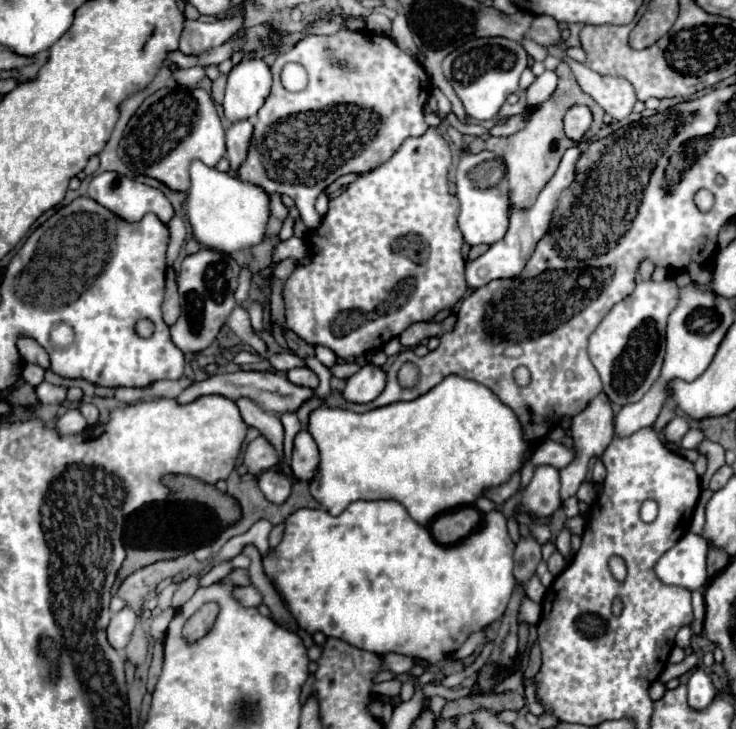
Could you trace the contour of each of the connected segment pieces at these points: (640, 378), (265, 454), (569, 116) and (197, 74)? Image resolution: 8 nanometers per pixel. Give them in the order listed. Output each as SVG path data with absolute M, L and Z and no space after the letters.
M666 278L662 282L654 282L654 280L638 282L634 292L630 296L626 296L622 302L618 302L608 312L608 316L600 322L600 326L594 330L594 334L590 336L590 344L588 344L590 360L600 374L606 396L614 404L626 406L626 404L638 402L650 390L650 386L656 382L656 378L660 376L664 348L666 348L666 320L670 316L670 310L674 310L674 306L678 304L678 290L680 288L672 278Z
M258 436L248 444L244 464L248 466L248 472L258 474L260 470L268 470L278 464L278 454L274 454L274 446L266 442L266 438Z
M574 104L566 112L566 116L564 116L564 132L566 132L566 136L570 140L574 140L576 144L580 144L582 138L584 138L584 134L590 128L590 122L592 122L590 108L582 106L582 104Z
M192 66L186 70L174 70L174 80L182 86L194 88L200 80L206 78L206 68L204 66Z

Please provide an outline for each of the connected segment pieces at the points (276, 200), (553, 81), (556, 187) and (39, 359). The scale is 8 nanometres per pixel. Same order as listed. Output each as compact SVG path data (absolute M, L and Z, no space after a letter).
M272 194L272 196L270 196L270 210L272 210L272 214L274 214L276 218L280 218L280 220L284 220L284 218L288 216L288 208L280 202L280 194Z
M546 70L542 76L538 76L532 82L532 86L526 90L526 102L528 102L528 106L538 106L546 98L550 98L550 94L556 90L556 84L558 84L558 76L552 70Z
M578 146L568 148L560 166L558 166L558 170L556 170L556 174L544 186L544 190L536 196L536 202L532 202L532 206L528 206L526 210L518 210L518 208L510 210L510 228L508 228L506 236L500 242L492 244L488 248L488 252L484 252L474 262L466 262L466 282L468 282L470 288L486 286L490 280L496 280L496 278L516 278L524 270L530 254L534 252L534 246L542 240L542 234L546 234L546 230L550 228L550 220L552 220L552 216L558 208L560 194L566 188L570 188L572 182L574 182L574 166L576 166L580 154L582 152L580 152Z
M20 336L18 342L16 342L16 346L18 346L18 352L20 352L20 360L24 364L30 362L30 364L38 364L42 368L48 368L50 366L50 360L48 360L46 350L34 338Z

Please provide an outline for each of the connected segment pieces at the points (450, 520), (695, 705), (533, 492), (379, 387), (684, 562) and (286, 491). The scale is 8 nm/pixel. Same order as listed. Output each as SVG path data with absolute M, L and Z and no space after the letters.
M460 506L434 518L428 528L438 544L450 546L474 532L474 528L480 524L480 518L482 516L474 506Z
M698 668L690 680L688 680L688 704L692 710L704 710L712 704L712 700L716 698L716 688L710 680L710 676Z
M538 466L522 496L522 510L534 516L552 516L560 506L560 470L554 466Z
M364 364L360 372L348 378L342 396L344 400L354 404L366 404L372 402L384 390L384 382L386 382L386 374L382 368Z
M688 532L656 562L654 570L664 584L698 590L708 582L706 554L708 542L702 536Z
M274 470L260 474L258 486L260 486L262 494L266 496L266 500L270 500L274 504L284 504L292 490L292 482L282 472L274 472Z

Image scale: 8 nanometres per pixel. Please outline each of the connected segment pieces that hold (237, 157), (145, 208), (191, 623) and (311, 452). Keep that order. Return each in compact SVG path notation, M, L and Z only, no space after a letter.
M240 120L230 126L226 132L226 158L230 160L230 170L232 174L238 174L238 166L246 162L246 150L250 146L252 138L252 122L250 120Z
M102 172L102 174L94 176L92 182L90 182L90 186L88 186L88 196L92 200L96 200L98 204L102 204L104 208L108 208L114 214L118 214L126 222L138 222L148 212L154 212L164 224L168 224L174 218L174 208L170 206L170 210L168 210L170 202L166 200L166 196L160 190L150 188L150 186L142 184L142 182L136 182L132 178L120 176L116 172Z
M208 602L208 606L202 606L192 618L188 618L188 622L184 624L184 628L182 628L182 638L188 642L188 644L194 644L194 642L198 642L200 638L204 638L210 630L212 630L212 626L214 626L214 622L216 622L216 616L218 616L218 604L214 604L214 602Z
M300 430L294 438L294 452L292 452L294 478L310 482L318 472L318 462L320 462L320 452L314 438L306 430Z

